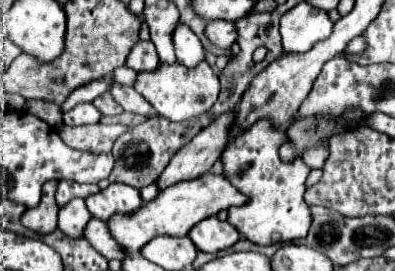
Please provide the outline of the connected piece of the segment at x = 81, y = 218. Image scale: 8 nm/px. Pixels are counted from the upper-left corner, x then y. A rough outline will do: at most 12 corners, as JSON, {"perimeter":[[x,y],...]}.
{"perimeter":[[81,198],[59,210],[59,230],[83,238],[91,214]]}

